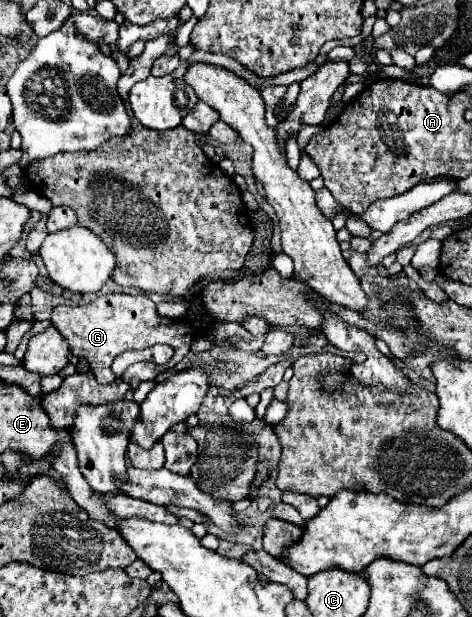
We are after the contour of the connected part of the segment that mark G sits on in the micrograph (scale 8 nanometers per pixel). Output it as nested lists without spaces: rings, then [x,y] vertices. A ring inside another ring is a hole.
[[[108,294],[108,296],[100,296],[84,306],[56,306],[52,310],[50,320],[56,326],[56,330],[64,336],[64,340],[68,342],[72,354],[78,358],[86,358],[90,362],[90,368],[100,384],[112,384],[116,380],[116,374],[110,370],[110,364],[118,354],[122,354],[126,350],[150,348],[158,342],[172,346],[174,358],[164,366],[138,362],[138,364],[132,364],[126,368],[122,380],[128,382],[132,386],[132,390],[136,390],[136,386],[140,382],[154,380],[162,370],[172,368],[176,362],[180,362],[190,352],[190,344],[196,338],[196,330],[190,322],[186,326],[186,320],[170,320],[170,318],[160,316],[156,312],[154,302],[148,296]],[[186,334],[188,334],[188,340],[186,340]]]

